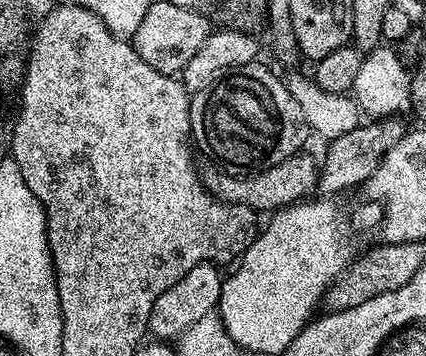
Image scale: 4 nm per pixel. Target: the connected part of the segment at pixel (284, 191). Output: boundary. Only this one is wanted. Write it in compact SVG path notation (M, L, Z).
M300 152L289 156L289 160L281 160L281 164L273 164L268 170L261 170L253 174L229 174L222 168L203 170L201 177L203 185L214 198L220 198L229 204L245 204L256 212L274 212L296 202L304 201L310 190L314 191L319 185L320 163L308 152Z

